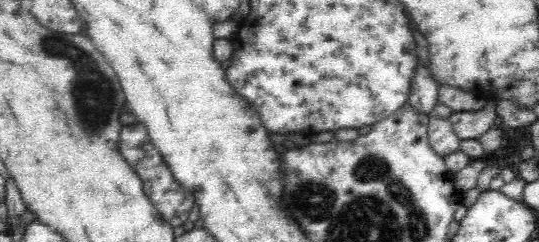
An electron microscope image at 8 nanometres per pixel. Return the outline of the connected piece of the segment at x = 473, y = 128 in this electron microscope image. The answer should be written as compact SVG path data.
M489 99L479 111L451 111L447 117L460 140L478 140L483 133L495 127L498 99Z

